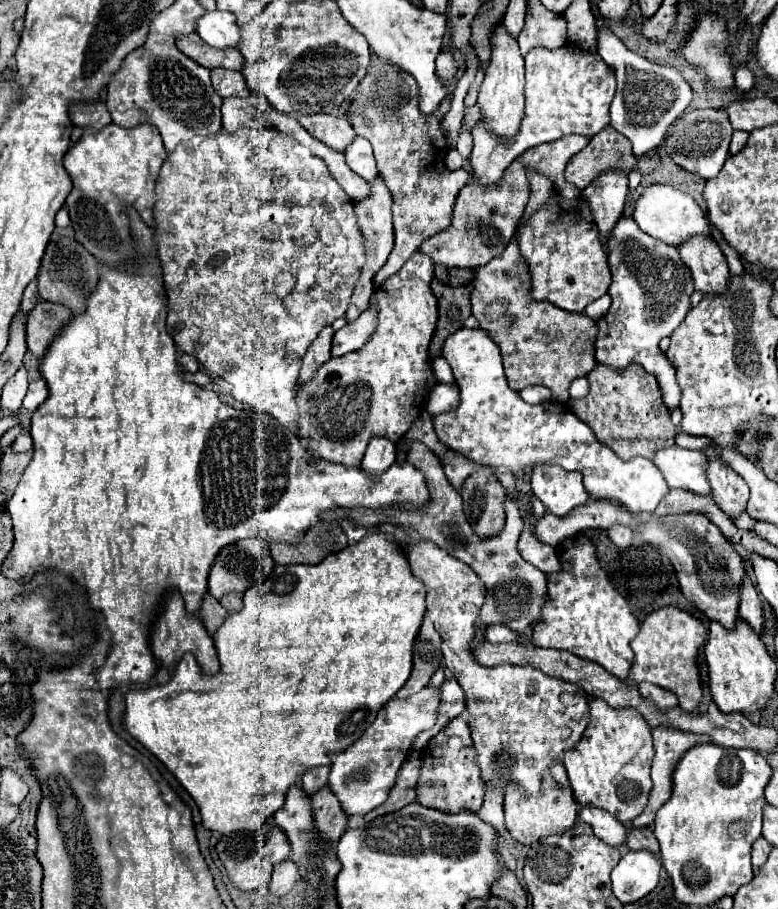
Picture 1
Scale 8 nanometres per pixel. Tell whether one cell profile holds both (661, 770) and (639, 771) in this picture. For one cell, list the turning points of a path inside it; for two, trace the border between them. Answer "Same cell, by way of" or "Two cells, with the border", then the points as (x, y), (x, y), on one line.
Two cells, with the border (631, 826), (633, 820), (639, 814), (642, 814), (643, 810), (647, 807), (649, 794), (653, 787), (650, 775), (655, 755), (652, 729)

